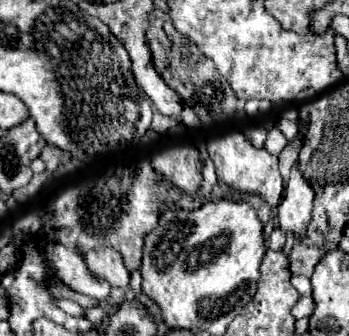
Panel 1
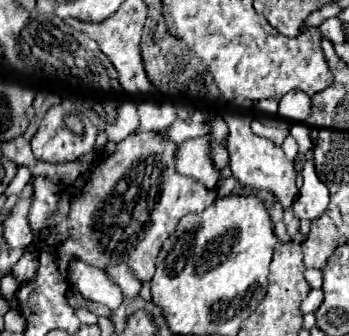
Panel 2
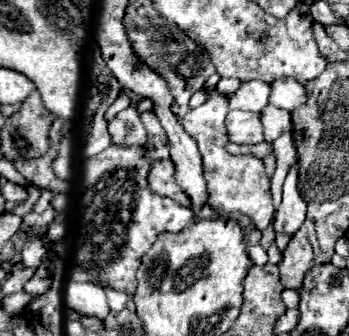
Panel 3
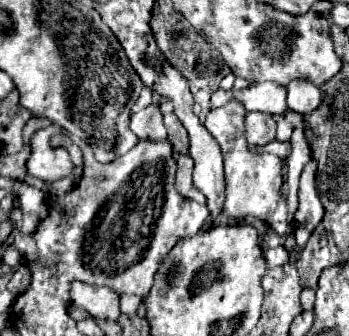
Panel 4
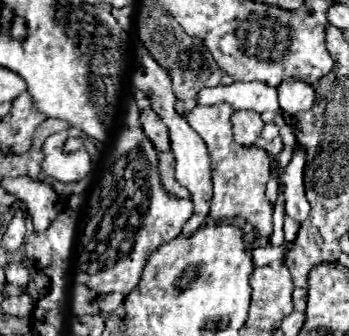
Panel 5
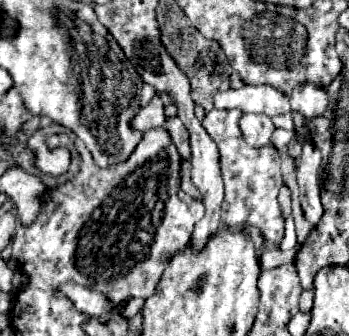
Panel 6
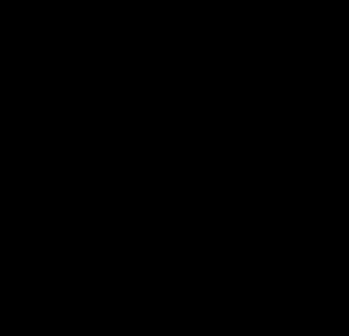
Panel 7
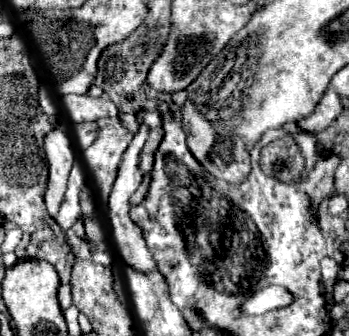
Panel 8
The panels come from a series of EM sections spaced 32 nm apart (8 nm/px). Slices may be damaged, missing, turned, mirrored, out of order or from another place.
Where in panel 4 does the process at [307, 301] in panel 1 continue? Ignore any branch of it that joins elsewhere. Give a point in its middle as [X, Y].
[302, 325]

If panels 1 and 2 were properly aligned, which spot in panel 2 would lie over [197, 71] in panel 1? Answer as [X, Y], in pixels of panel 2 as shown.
[182, 72]

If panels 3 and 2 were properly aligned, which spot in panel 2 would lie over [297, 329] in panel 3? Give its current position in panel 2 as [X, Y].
[319, 310]

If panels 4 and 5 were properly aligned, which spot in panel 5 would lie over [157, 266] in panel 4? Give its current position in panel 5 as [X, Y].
[141, 262]

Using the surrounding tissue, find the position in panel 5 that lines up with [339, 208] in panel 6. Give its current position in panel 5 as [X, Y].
[326, 205]

